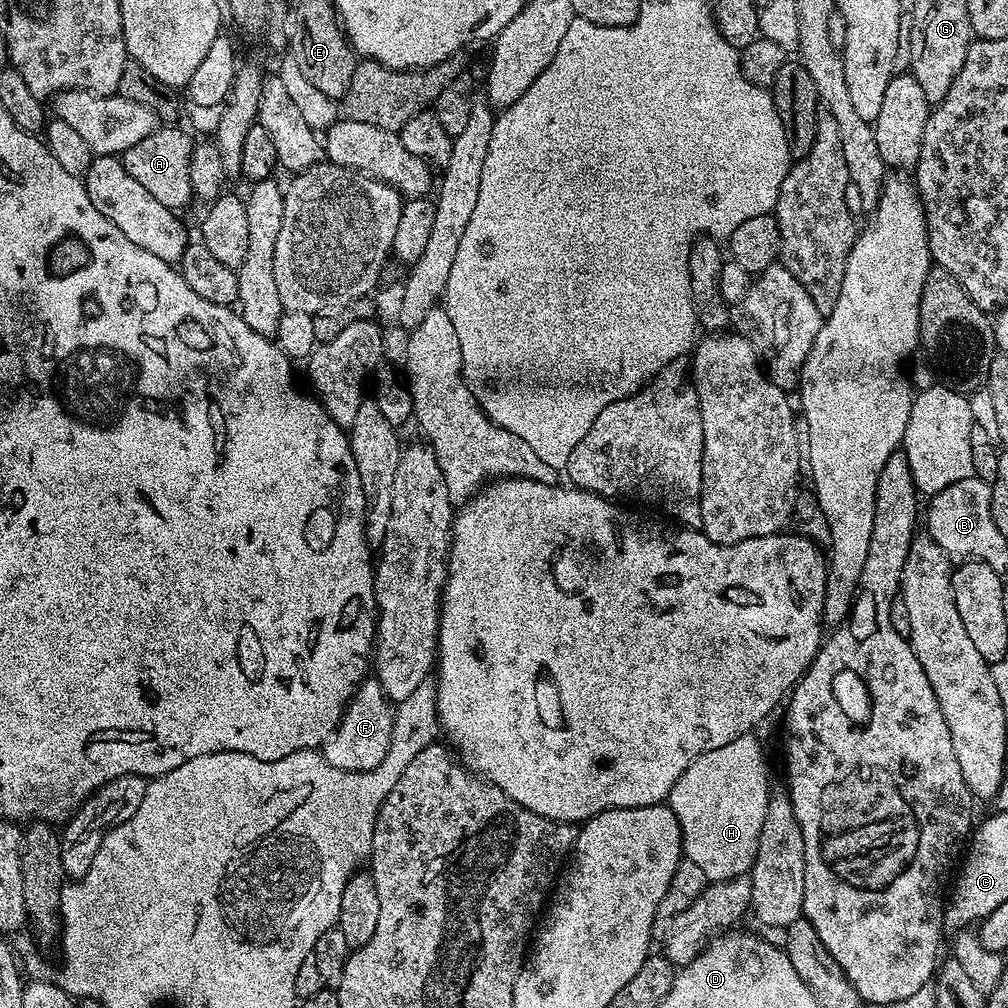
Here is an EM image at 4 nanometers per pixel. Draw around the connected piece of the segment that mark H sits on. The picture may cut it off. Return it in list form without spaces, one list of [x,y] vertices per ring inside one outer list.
[[[747,732],[718,750],[696,756],[690,766],[674,782],[666,801],[668,809],[678,820],[683,855],[701,869],[708,882],[735,880],[749,871],[756,857],[758,838],[762,834],[762,822],[768,813],[768,764],[764,761],[764,748],[756,734]]]

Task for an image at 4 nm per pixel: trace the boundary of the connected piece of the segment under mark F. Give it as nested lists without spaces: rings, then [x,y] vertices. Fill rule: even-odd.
[[[365,678],[348,700],[335,732],[324,741],[322,755],[330,766],[347,772],[370,772],[386,754],[392,741],[394,704],[374,678]]]

